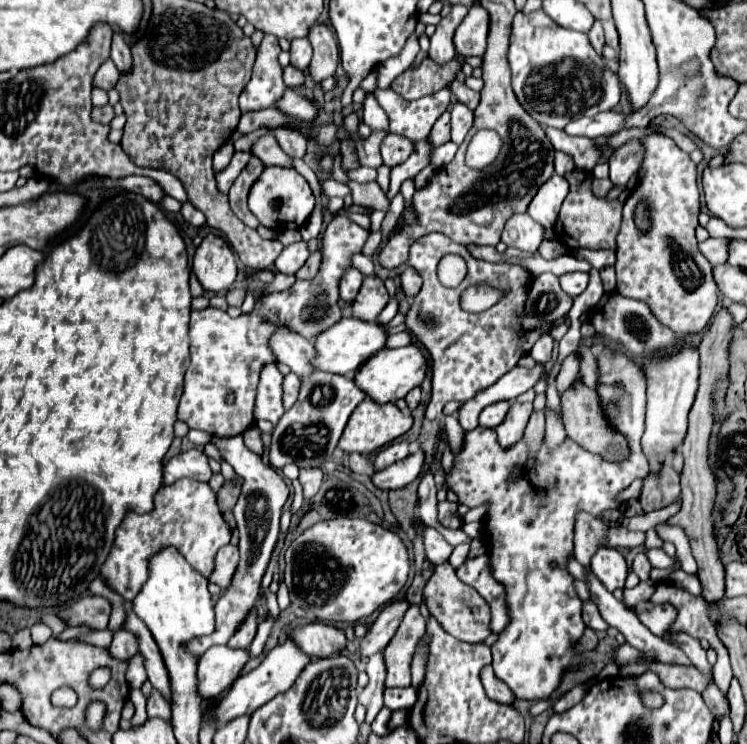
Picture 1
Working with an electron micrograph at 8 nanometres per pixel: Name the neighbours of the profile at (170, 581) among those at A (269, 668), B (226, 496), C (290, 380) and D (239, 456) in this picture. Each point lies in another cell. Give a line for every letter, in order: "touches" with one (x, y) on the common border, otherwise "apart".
A: apart
B: apart
C: apart
D: touches (207, 634)

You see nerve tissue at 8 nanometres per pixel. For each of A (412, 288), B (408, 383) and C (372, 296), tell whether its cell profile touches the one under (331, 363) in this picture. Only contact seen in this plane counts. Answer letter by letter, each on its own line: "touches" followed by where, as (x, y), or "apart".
A: apart
B: touches (367, 360)
C: touches (360, 318)

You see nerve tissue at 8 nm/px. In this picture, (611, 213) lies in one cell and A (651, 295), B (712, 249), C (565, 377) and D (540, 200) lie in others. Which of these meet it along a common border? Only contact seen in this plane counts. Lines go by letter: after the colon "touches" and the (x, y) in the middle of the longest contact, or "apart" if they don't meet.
A: touches (620, 227)
B: apart
C: apart
D: touches (562, 201)

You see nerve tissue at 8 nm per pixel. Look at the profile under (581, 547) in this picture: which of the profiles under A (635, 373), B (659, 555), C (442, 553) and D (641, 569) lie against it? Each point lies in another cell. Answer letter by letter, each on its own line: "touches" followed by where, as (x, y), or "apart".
A: touches (574, 526)
B: apart
C: apart
D: apart

